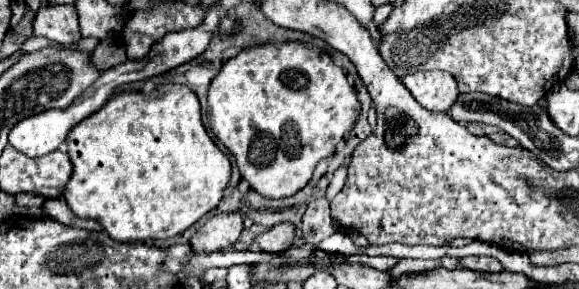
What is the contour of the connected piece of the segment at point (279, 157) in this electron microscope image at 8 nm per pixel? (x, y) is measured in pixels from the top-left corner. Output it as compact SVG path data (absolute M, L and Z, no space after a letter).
M263 44L241 50L221 66L209 86L207 104L211 120L209 126L235 156L241 178L247 180L255 192L273 200L297 194L311 180L317 162L335 152L335 146L345 134L349 134L361 110L353 86L329 56L309 48L295 48L293 44L291 48L289 44L281 44L279 48Z

